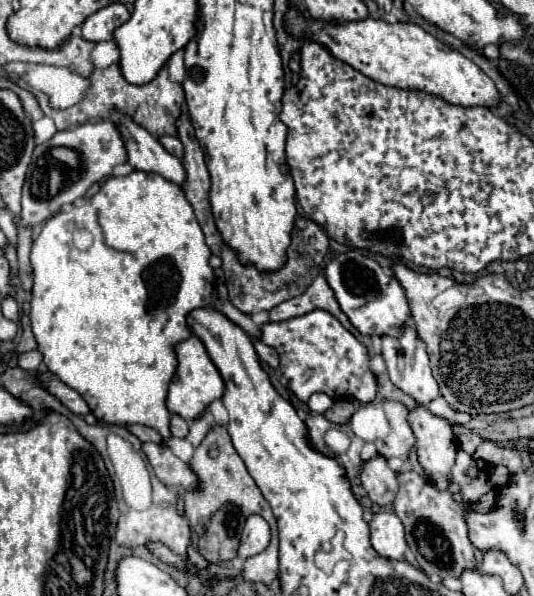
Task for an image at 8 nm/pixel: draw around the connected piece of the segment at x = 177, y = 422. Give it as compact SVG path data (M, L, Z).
M171 416L171 434L177 438L185 438L189 432L187 422L181 416Z

